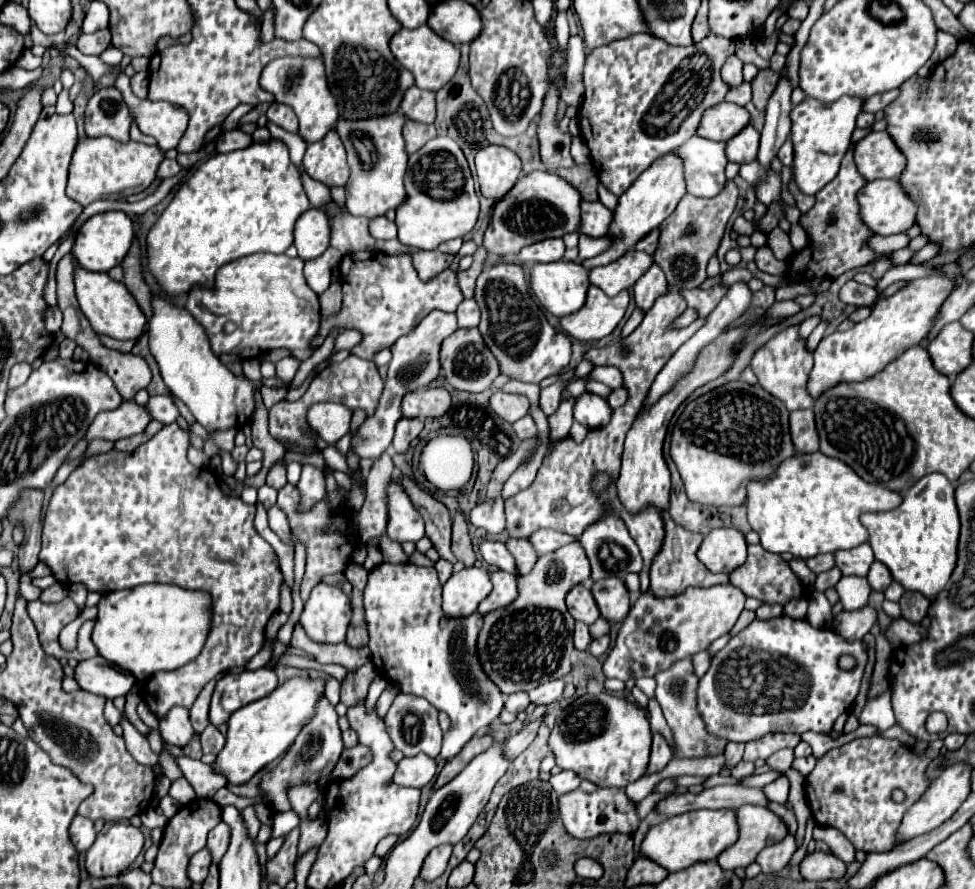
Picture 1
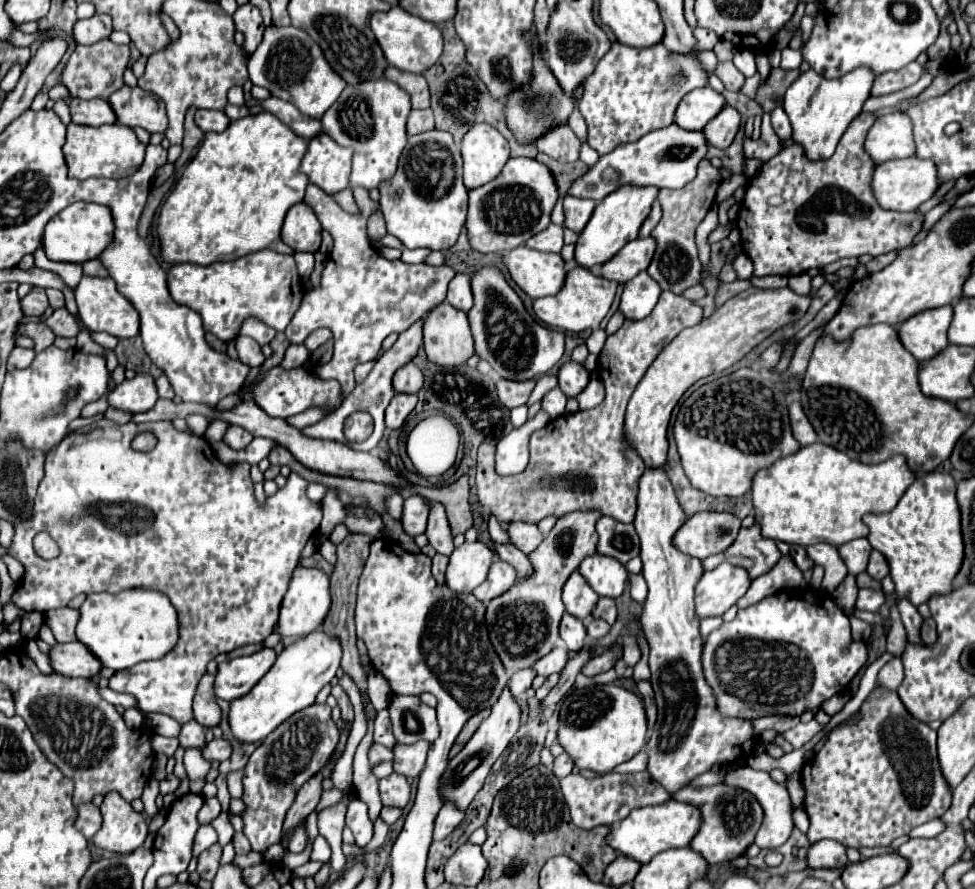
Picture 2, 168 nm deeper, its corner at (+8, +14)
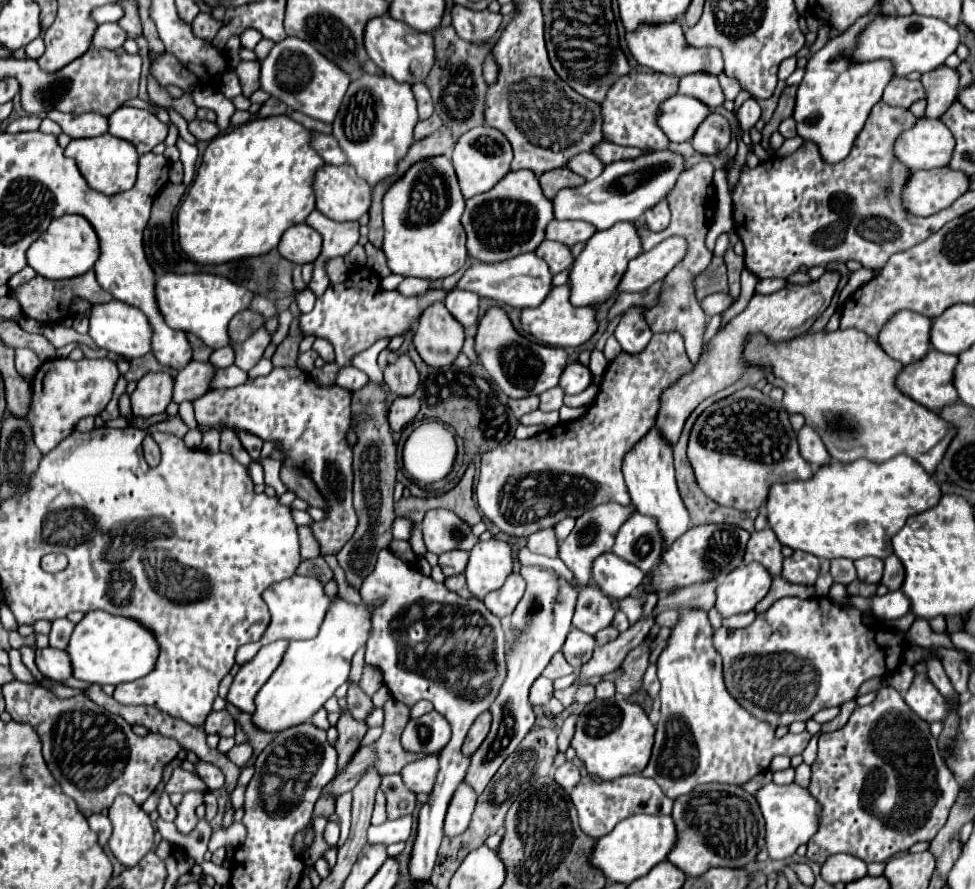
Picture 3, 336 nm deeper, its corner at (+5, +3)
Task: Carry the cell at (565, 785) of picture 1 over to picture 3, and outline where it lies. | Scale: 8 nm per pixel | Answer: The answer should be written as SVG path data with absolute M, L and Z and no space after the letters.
M564 763L562 767L556 769L554 779L556 779L556 783L560 787L564 787L566 791L572 791L574 785L580 781L580 771L578 771L578 767L574 763Z

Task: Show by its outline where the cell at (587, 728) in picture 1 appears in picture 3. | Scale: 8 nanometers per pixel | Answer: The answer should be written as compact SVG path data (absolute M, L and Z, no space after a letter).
M612 697L612 699L594 699L584 707L582 713L576 717L576 729L574 737L570 741L570 747L576 751L576 757L584 763L586 771L592 775L598 775L602 781L610 781L622 775L640 773L644 765L648 765L650 751L654 745L654 725L648 721L644 709L636 703L626 701L624 697Z

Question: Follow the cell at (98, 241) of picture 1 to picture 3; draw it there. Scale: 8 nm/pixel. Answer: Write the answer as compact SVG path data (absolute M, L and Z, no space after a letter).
M62 215L52 221L46 233L34 241L34 245L26 253L28 265L46 279L70 279L84 275L100 257L100 239L92 229L90 221L82 215Z

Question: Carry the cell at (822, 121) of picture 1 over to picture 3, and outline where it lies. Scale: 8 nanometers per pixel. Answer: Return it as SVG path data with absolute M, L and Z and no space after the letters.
M874 7L870 15L862 17L862 21L854 23L850 29L840 33L834 41L826 43L818 53L814 53L808 59L806 75L798 87L796 107L792 115L796 121L798 135L804 141L816 143L820 157L826 163L838 163L850 153L858 133L862 131L870 115L870 109L882 99L882 91L894 75L888 61L852 65L852 69L848 69L848 63L844 61L844 57L848 57L848 49L852 49L852 41L856 39L856 33L860 33L864 21L870 21L870 17L874 17L876 13L880 13L878 7Z

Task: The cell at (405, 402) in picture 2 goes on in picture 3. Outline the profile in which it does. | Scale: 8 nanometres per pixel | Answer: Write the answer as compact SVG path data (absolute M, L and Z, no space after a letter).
M398 397L392 407L390 407L390 429L392 431L400 431L406 423L410 423L420 411L420 403L416 401L416 397Z

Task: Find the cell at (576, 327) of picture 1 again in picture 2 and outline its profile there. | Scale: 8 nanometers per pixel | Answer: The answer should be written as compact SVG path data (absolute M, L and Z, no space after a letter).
M577 266L565 276L565 284L555 296L545 296L545 298L533 300L533 310L535 310L537 318L549 328L557 328L557 330L565 330L565 332L583 332L587 328L599 326L599 322L605 318L605 314L609 312L609 308L613 304L615 290L617 290L617 282L599 278L591 270Z

